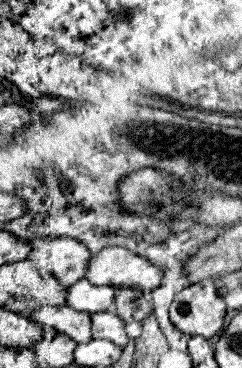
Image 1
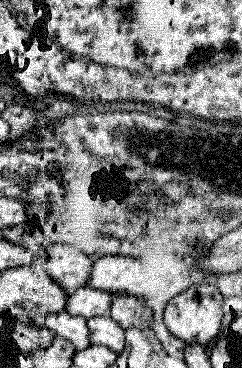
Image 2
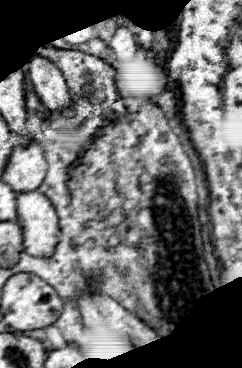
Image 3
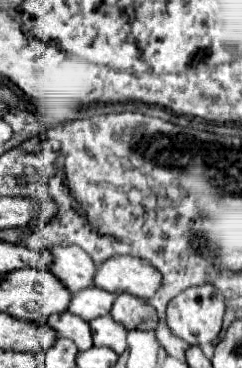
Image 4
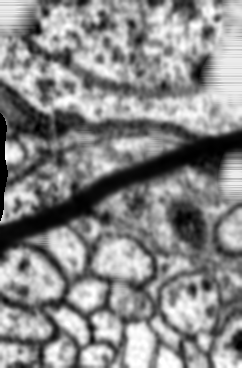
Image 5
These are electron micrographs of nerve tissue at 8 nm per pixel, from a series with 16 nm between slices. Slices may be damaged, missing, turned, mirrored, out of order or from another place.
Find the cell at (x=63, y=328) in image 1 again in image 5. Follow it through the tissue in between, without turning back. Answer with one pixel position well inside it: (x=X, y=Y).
(x=68, y=322)

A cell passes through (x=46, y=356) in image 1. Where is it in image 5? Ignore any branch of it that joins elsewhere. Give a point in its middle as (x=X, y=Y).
(x=61, y=356)

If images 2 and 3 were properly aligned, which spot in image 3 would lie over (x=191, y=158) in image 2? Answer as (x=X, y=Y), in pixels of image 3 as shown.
(x=172, y=239)

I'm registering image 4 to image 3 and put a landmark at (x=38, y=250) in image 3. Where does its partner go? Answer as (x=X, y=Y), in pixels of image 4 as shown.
(x=151, y=286)

